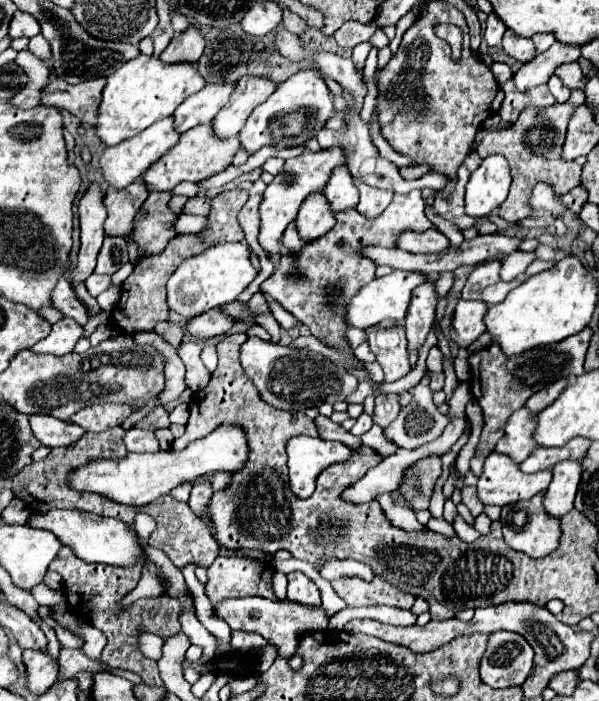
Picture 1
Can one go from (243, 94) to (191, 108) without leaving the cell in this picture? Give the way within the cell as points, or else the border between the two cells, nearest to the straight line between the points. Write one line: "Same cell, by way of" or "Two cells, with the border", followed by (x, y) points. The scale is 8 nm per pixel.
Two cells, with the border (211, 123), (212, 119), (218, 114), (218, 111), (221, 111), (222, 107), (230, 100), (230, 95), (233, 95), (236, 84)

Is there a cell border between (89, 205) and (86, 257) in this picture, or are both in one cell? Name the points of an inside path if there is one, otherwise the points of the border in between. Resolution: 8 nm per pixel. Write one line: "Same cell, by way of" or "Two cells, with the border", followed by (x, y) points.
Same cell, by way of (88, 237)

